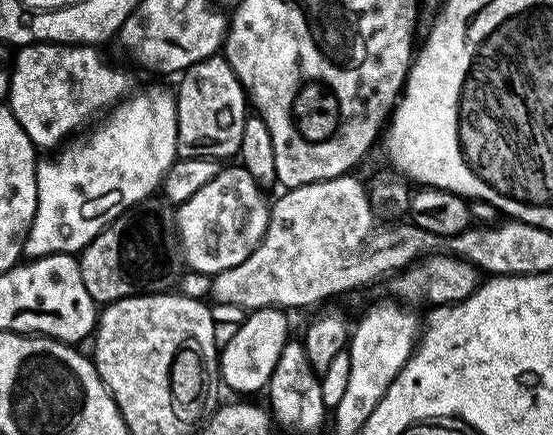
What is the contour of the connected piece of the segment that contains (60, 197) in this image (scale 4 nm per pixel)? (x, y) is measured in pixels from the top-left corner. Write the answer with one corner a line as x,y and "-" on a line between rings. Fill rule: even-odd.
162,88
155,92
136,92
125,102
119,103
87,140
82,140
79,144
71,143
66,146
71,148
63,147
54,154
59,156
54,156
51,160
43,159
39,163
36,170
36,214
26,236
24,249
27,257
61,252
81,253
117,216
123,216
125,212
149,201
161,189
167,170
179,159
176,99

